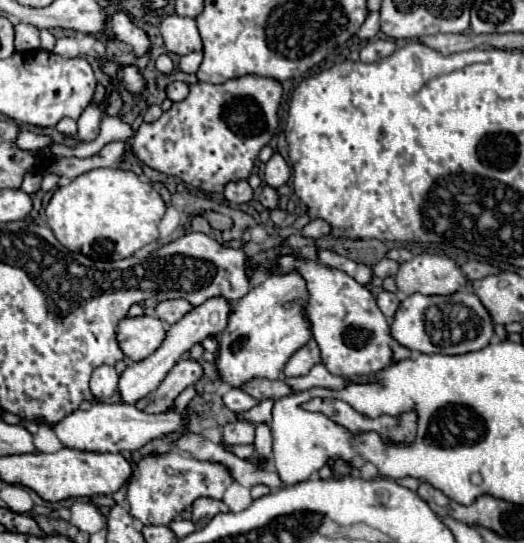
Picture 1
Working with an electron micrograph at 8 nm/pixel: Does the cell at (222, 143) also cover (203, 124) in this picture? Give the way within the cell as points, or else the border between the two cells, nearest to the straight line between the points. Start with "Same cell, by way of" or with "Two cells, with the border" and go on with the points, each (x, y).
Same cell, by way of (218, 128)

